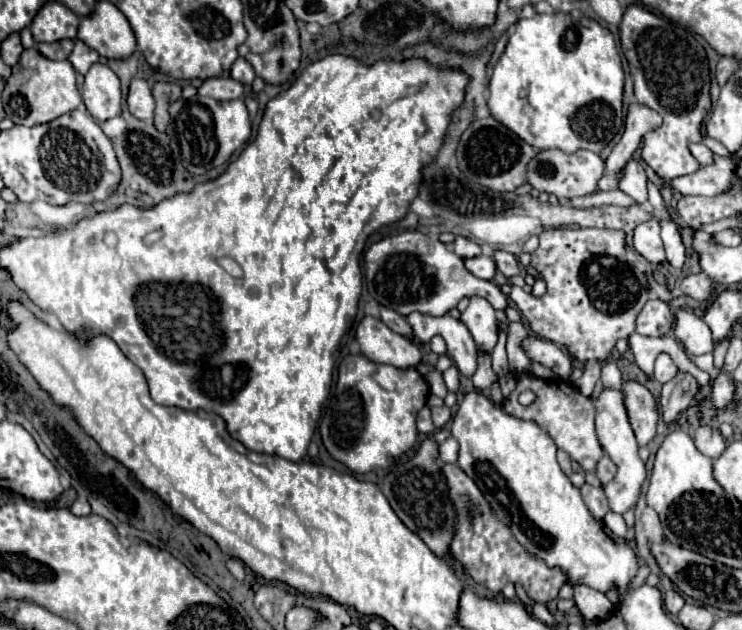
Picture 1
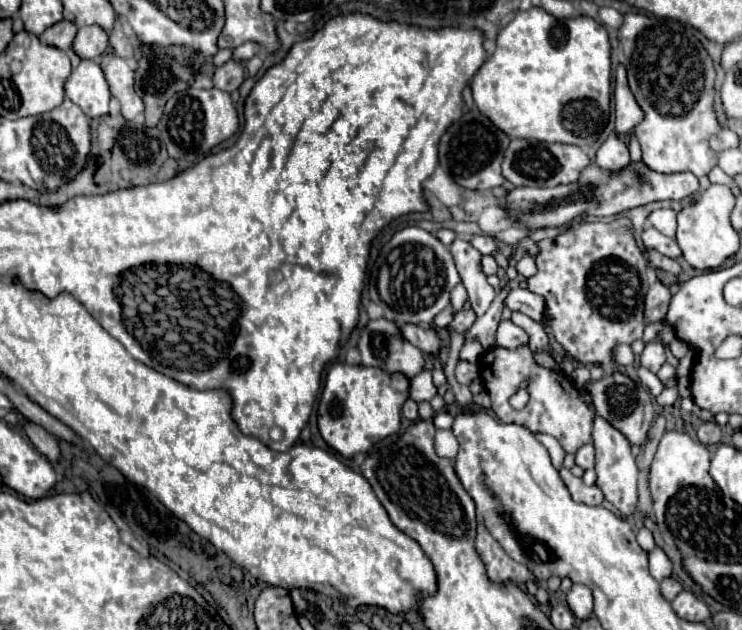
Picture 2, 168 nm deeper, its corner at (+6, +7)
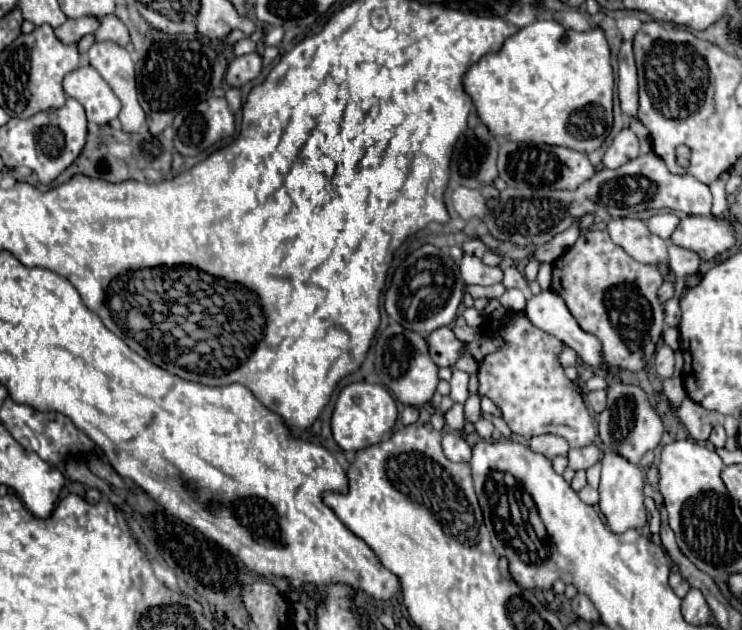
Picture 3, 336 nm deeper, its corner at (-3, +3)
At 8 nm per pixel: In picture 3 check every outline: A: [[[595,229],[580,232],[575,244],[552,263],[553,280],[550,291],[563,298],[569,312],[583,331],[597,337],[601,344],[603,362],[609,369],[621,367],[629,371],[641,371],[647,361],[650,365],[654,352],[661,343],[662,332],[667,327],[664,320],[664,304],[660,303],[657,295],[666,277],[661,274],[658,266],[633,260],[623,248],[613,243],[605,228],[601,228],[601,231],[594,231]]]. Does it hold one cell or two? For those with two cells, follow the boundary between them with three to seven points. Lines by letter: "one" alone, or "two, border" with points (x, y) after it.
A: one

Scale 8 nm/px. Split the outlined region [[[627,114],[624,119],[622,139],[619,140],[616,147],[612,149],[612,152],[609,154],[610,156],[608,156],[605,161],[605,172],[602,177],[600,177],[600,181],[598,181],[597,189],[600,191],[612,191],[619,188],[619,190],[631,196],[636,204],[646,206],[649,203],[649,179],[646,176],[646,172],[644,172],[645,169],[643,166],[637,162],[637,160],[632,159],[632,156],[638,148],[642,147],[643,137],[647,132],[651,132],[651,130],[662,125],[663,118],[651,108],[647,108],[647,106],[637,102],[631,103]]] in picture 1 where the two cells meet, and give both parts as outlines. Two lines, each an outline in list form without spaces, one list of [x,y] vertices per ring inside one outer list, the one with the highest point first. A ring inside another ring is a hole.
[[[637,102],[631,103],[627,114],[622,139],[605,161],[605,172],[597,185],[600,191],[612,191],[617,188],[626,164],[632,159],[634,152],[642,147],[643,137],[663,122],[663,118],[654,110]]]
[[[631,159],[626,164],[626,168],[624,168],[624,174],[617,188],[631,196],[636,204],[646,206],[649,203],[649,179],[644,170],[643,166],[637,160]]]

